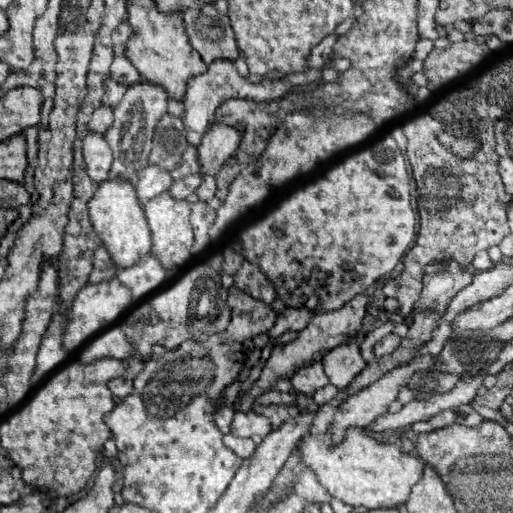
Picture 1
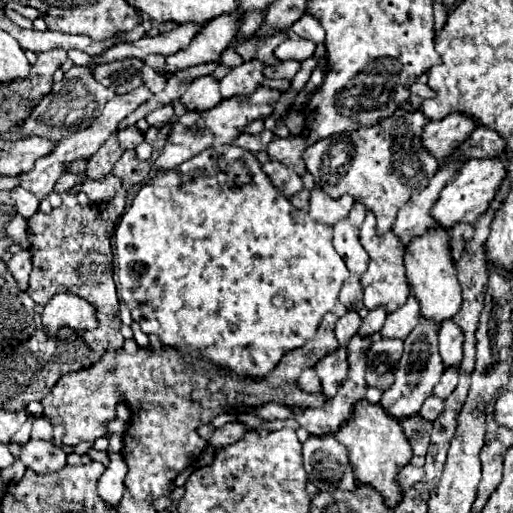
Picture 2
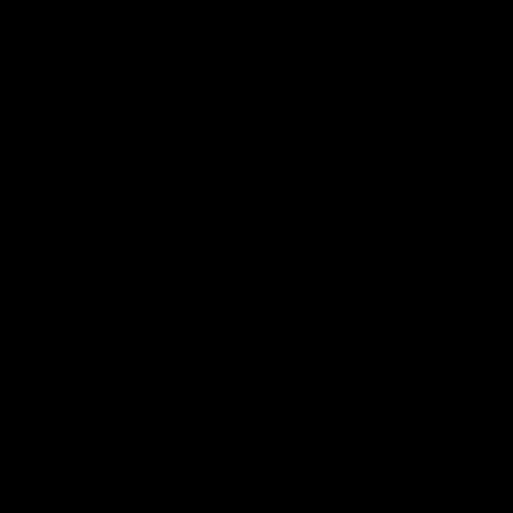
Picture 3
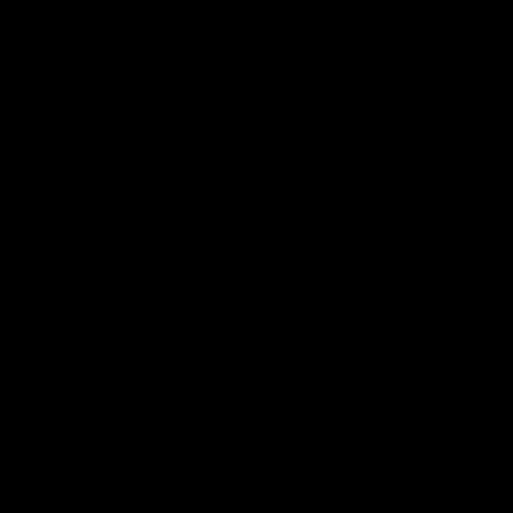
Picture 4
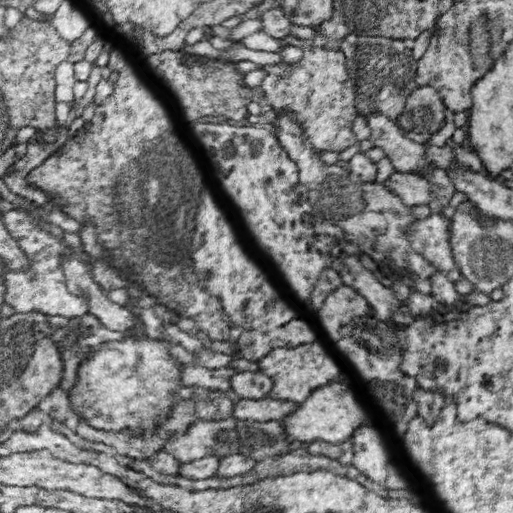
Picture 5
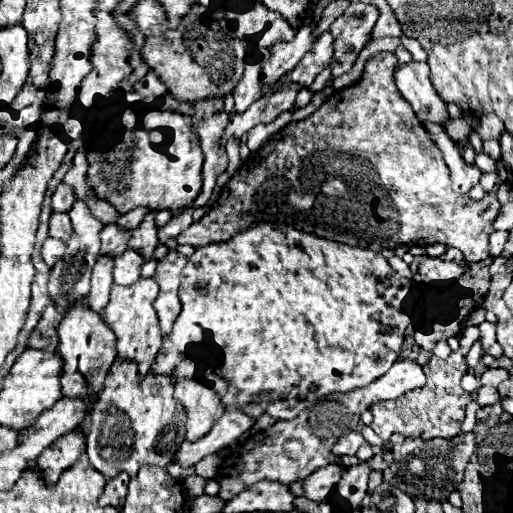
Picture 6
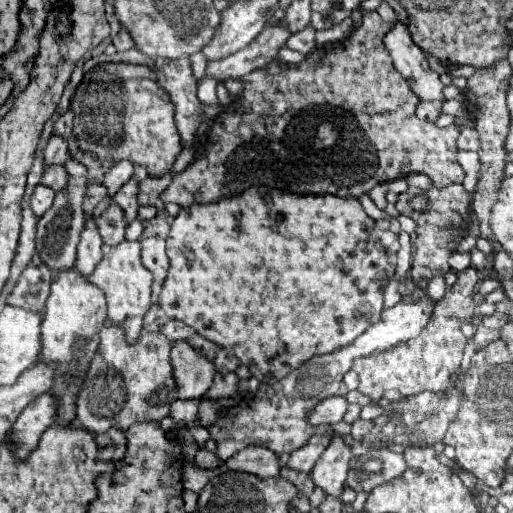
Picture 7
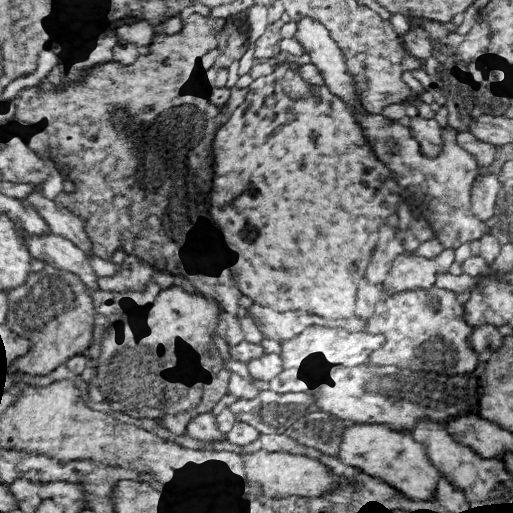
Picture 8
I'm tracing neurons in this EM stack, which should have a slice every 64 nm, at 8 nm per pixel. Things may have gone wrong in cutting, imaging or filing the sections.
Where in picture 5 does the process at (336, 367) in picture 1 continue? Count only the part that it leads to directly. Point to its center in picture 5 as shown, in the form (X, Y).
(415, 188)

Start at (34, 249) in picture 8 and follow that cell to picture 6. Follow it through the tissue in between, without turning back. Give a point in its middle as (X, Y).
(283, 58)

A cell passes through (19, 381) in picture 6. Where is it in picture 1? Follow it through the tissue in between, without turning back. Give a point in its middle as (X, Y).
(97, 310)

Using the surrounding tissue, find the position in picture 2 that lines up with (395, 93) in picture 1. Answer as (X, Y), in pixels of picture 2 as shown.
(149, 400)

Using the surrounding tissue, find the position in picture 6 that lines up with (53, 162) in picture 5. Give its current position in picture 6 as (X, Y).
(389, 88)

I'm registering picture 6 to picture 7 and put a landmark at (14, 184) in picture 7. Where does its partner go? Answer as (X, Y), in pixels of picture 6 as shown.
(19, 242)

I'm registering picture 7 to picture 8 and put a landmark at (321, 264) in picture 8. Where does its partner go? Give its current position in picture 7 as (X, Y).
(209, 296)

